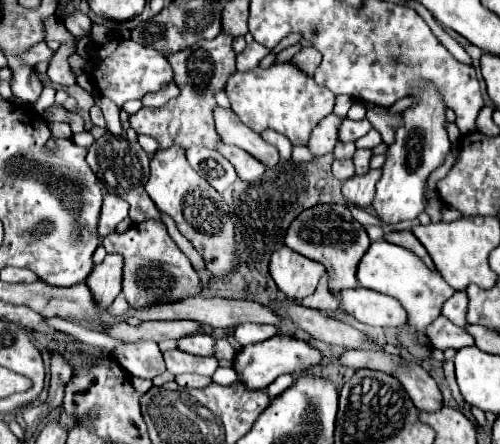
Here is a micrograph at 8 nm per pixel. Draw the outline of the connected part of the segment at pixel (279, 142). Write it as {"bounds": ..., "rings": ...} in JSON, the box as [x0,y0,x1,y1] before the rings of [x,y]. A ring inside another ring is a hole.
{"bounds":[261,134,293,160],"rings":[[[261,134],[267,142],[271,142],[279,154],[281,154],[281,160],[289,160],[291,158],[291,150],[293,150],[293,144],[283,136],[283,134]]]}

